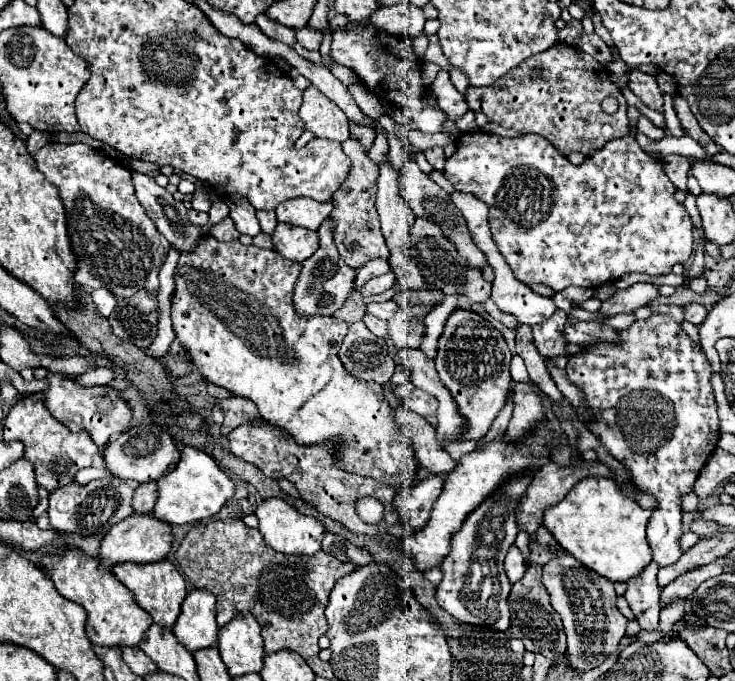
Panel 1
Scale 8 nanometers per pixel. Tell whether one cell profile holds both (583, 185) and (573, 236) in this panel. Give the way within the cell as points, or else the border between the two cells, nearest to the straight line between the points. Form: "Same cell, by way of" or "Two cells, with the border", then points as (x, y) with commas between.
Same cell, by way of (560, 203), (553, 225)

